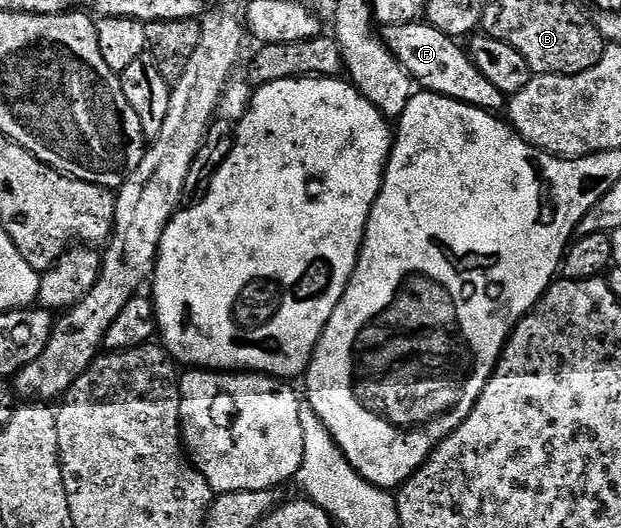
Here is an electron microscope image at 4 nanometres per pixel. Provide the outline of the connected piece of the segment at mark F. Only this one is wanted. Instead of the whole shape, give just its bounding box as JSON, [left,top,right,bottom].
[381,20,505,114]

